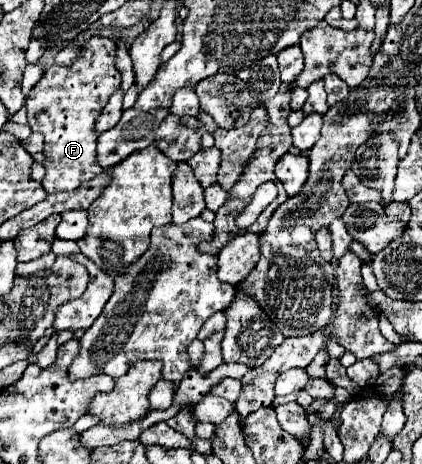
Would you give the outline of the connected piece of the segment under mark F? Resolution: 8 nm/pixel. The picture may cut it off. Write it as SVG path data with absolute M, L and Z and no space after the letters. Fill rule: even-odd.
M92 36L84 42L82 46L82 54L76 58L76 68L70 66L58 66L52 64L44 70L40 82L32 88L30 96L26 98L26 108L28 108L28 124L34 132L42 132L44 134L44 168L46 174L42 178L42 186L48 194L52 192L62 192L62 190L74 190L78 188L82 182L94 178L96 174L102 172L102 168L96 162L96 132L94 132L94 122L98 118L98 114L102 112L102 108L106 106L106 102L110 100L110 94L114 94L114 90L118 90L120 86L120 74L114 66L114 58L116 58L116 46L114 40L104 38L104 36Z

